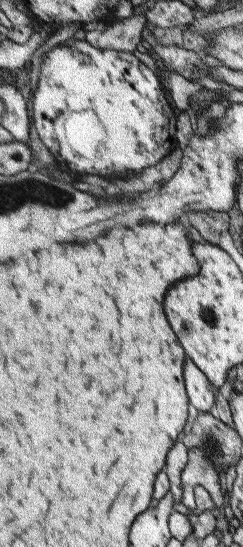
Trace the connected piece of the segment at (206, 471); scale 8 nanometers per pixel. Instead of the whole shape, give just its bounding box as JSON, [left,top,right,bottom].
[181,447,227,510]

